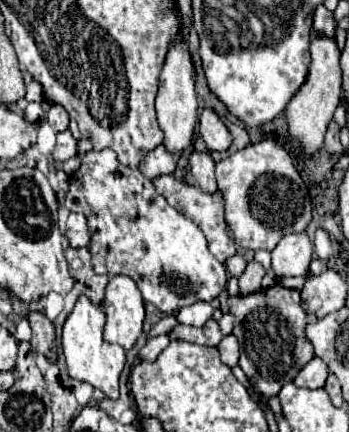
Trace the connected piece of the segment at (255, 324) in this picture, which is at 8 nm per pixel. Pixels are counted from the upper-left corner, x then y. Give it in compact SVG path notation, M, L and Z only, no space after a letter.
M271 286L247 296L229 296L227 306L229 314L235 316L233 336L239 340L239 366L257 392L271 400L315 356L313 344L305 336L305 326L313 318L301 308L299 292L283 286Z

